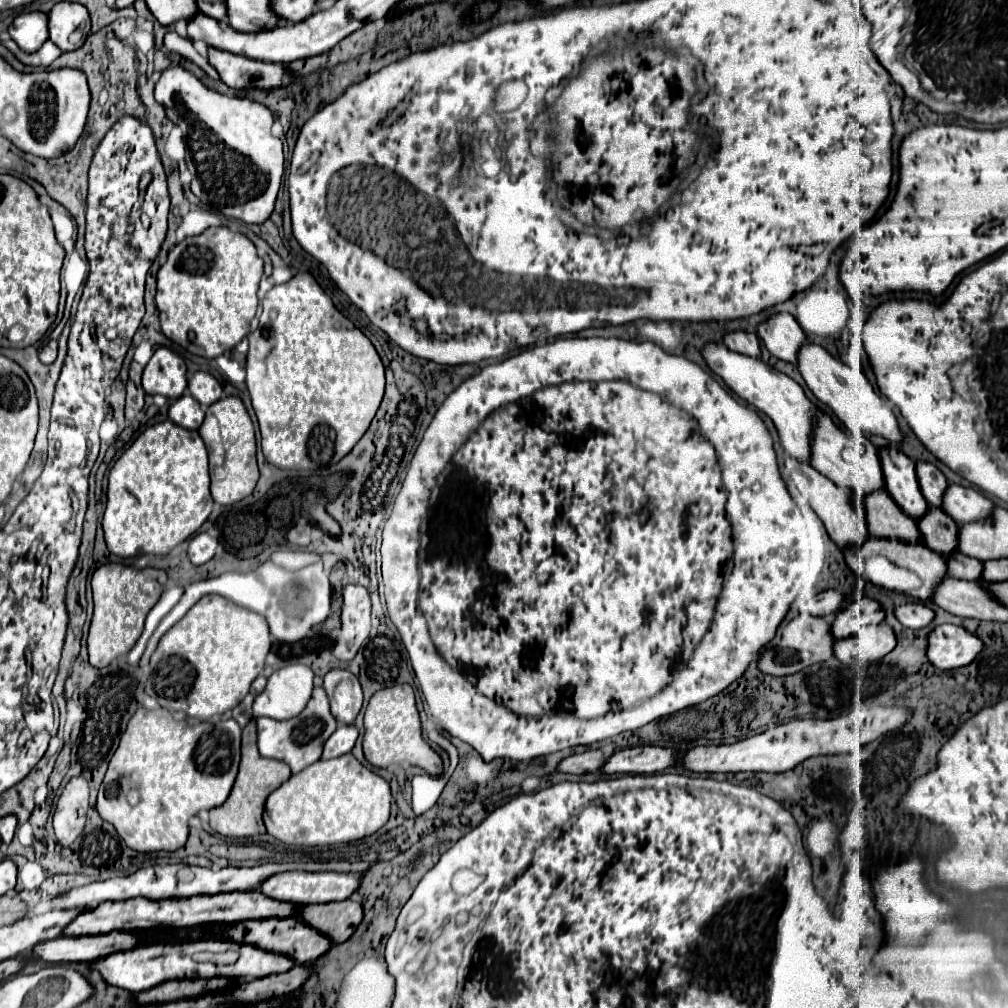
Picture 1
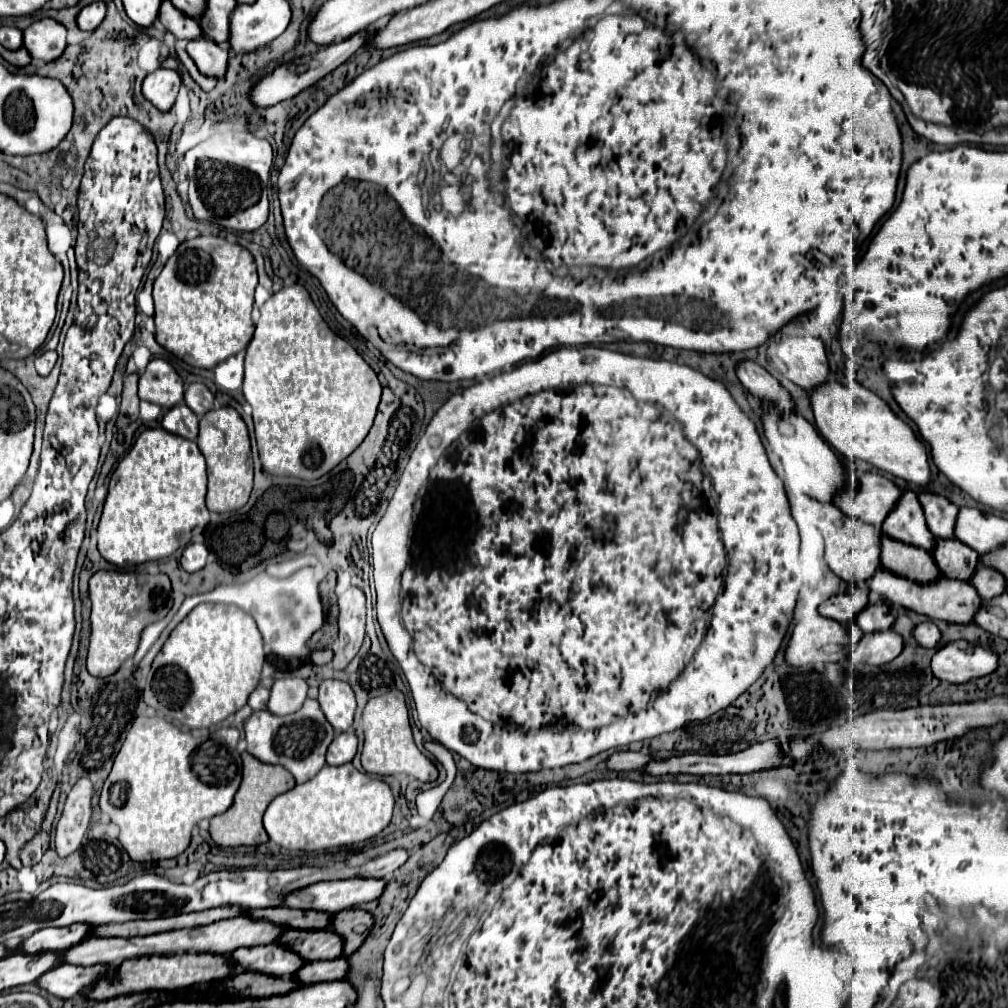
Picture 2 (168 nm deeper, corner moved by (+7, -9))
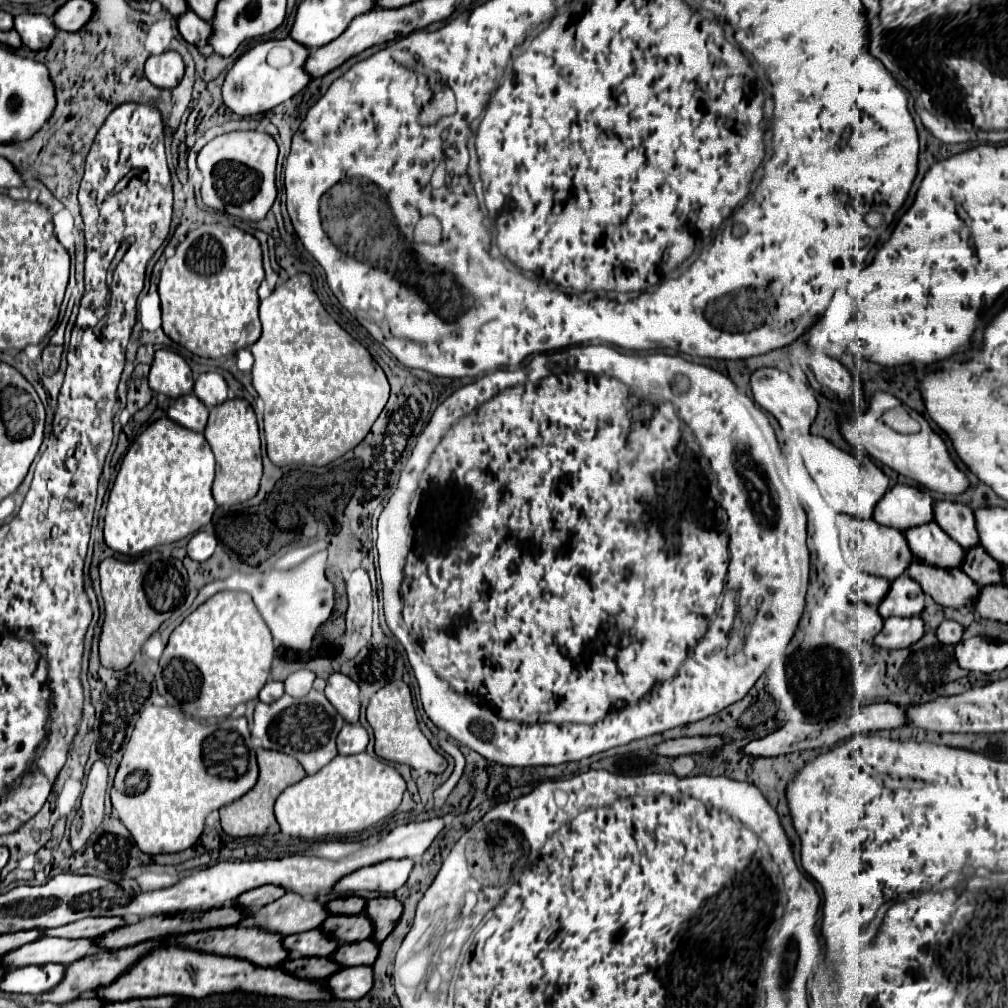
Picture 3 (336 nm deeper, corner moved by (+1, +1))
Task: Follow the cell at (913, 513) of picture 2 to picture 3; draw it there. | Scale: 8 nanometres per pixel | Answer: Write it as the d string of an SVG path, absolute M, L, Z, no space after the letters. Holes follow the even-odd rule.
M935 522L909 528L903 536L907 544L911 544L911 552L933 566L955 568L965 556L965 550L959 548L959 544L955 544L955 540L951 540Z

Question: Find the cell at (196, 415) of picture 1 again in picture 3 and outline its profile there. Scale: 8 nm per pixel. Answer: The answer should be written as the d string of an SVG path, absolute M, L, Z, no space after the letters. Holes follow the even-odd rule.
M187 394L187 396L181 396L181 398L173 400L167 414L177 424L181 424L189 430L195 430L195 432L203 432L209 412L207 412L205 404L197 400L195 394Z

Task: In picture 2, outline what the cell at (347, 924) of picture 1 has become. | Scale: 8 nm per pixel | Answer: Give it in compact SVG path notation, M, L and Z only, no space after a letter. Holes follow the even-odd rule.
M341 910L333 918L333 930L345 940L345 956L351 956L373 928L373 916L365 910Z

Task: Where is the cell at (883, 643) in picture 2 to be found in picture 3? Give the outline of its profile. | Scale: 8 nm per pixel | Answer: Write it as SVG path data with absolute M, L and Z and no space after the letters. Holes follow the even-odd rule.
M919 616L911 618L887 618L883 624L883 630L875 636L873 644L887 650L907 648L915 644L925 632L925 624Z

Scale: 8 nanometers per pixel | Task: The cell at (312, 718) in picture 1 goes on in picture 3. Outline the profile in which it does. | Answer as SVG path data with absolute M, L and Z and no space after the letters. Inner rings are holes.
M311 690L303 698L291 698L283 694L279 700L265 704L257 702L255 720L251 734L261 740L261 746L267 750L279 750L299 760L307 774L319 772L333 756L337 756L335 738L343 726L343 718L331 706L323 692Z

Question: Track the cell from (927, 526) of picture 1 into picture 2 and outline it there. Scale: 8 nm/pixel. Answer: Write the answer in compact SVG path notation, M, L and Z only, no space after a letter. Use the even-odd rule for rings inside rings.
M959 540L937 542L933 558L947 578L963 582L969 582L969 578L973 578L979 564L979 554L975 550L969 550L969 546L965 546Z

